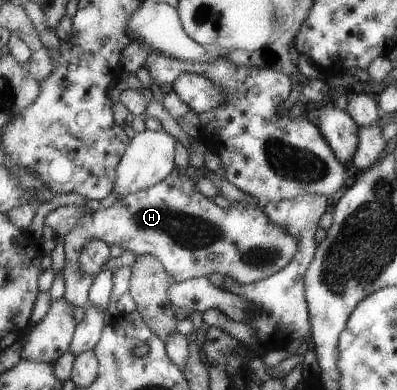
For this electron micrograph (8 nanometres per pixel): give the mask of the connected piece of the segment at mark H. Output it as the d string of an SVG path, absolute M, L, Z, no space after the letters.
M174 167L163 180L150 188L139 190L123 198L118 198L111 206L102 210L97 208L95 212L87 212L73 228L72 233L64 237L66 243L66 269L64 280L66 282L65 298L75 307L88 306L88 290L92 284L83 270L81 270L80 256L88 240L101 240L107 245L117 244L123 251L129 251L133 255L151 254L157 258L167 274L175 281L196 278L197 276L209 277L212 273L221 276L229 276L240 284L248 284L268 278L283 269L297 252L297 239L289 236L281 226L275 226L269 222L269 218L263 214L261 205L257 202L235 202L229 208L219 208L213 200L205 198L195 190L195 184L199 181L195 177L180 175L179 168Z

